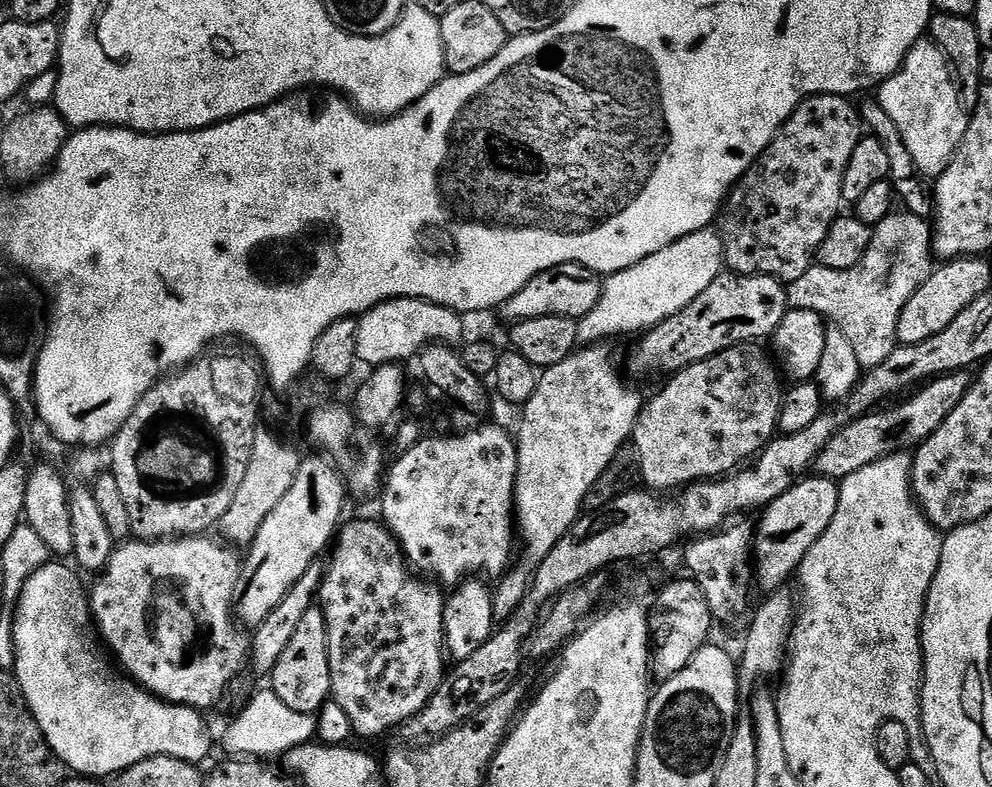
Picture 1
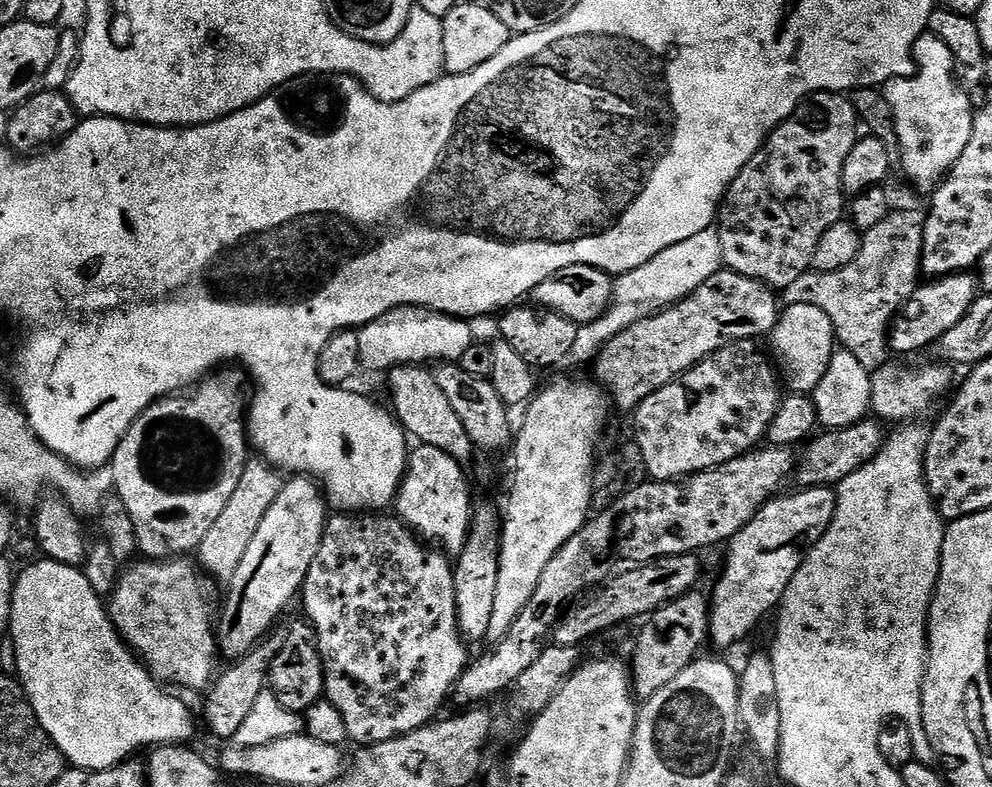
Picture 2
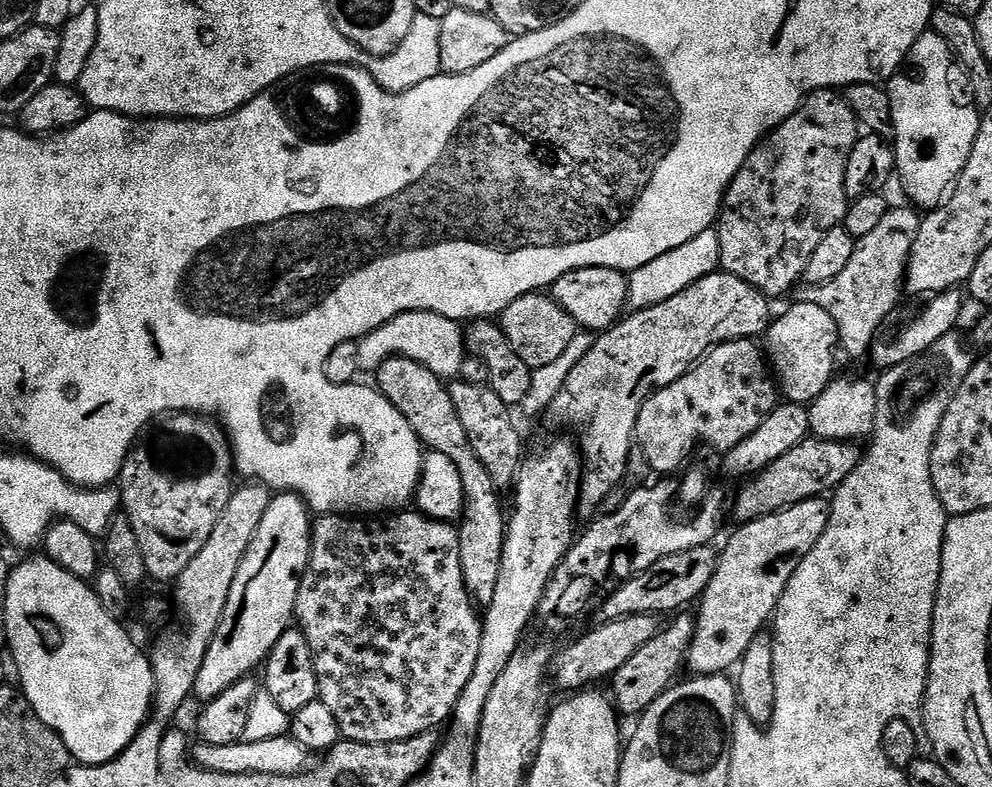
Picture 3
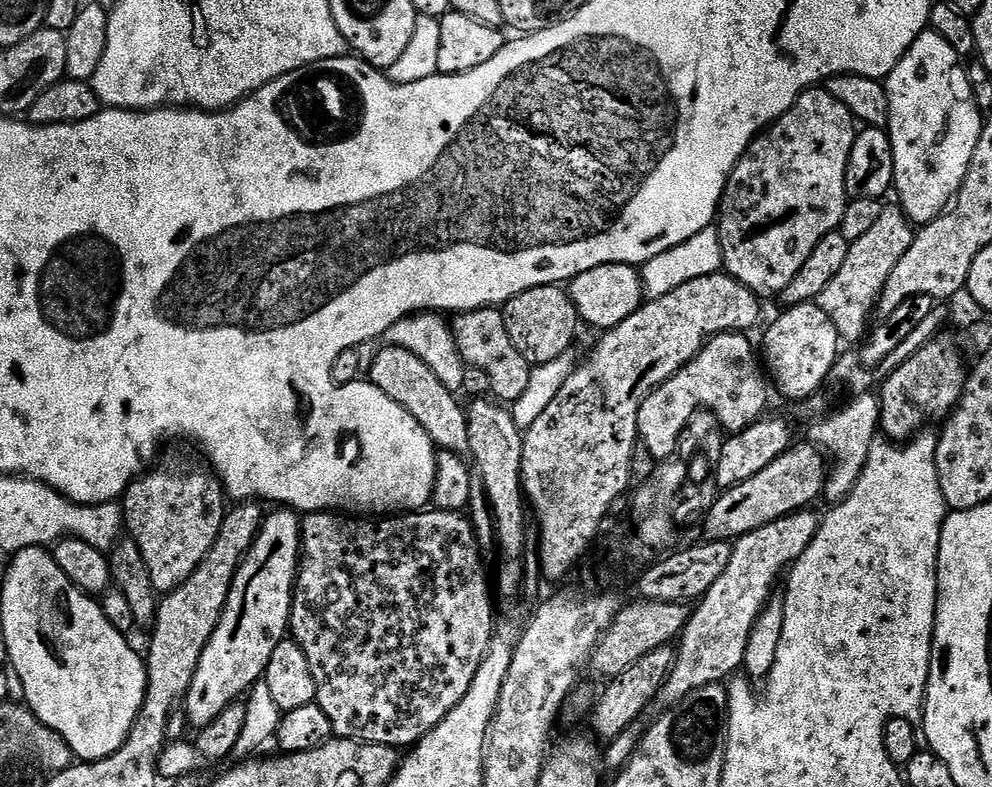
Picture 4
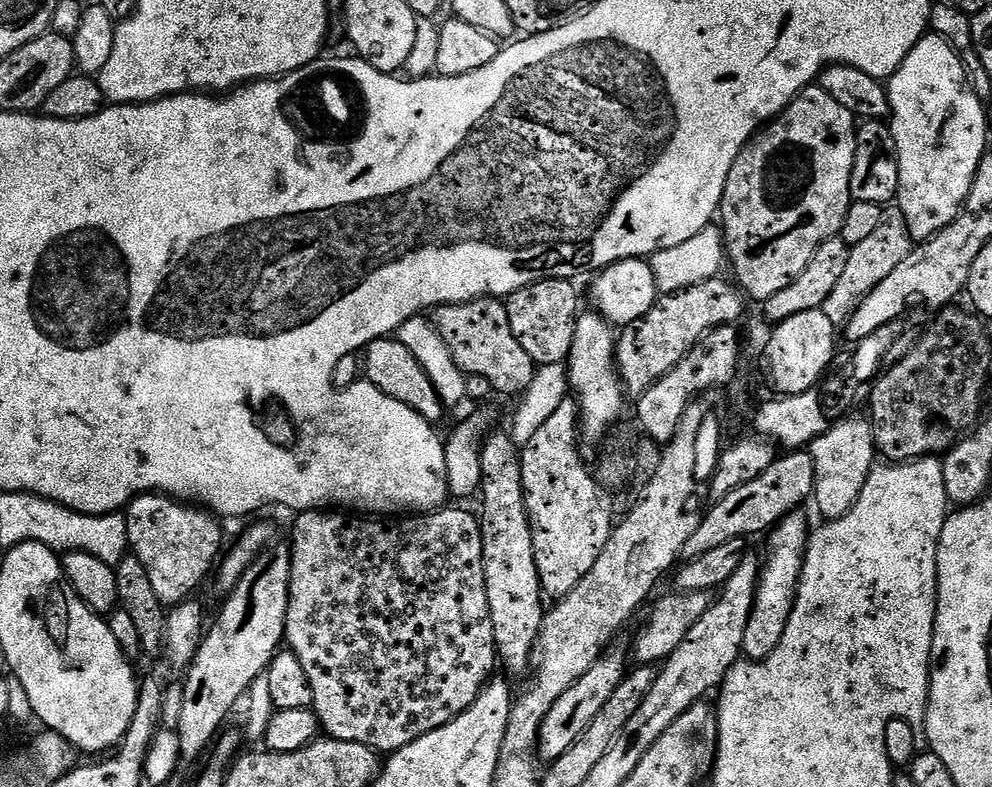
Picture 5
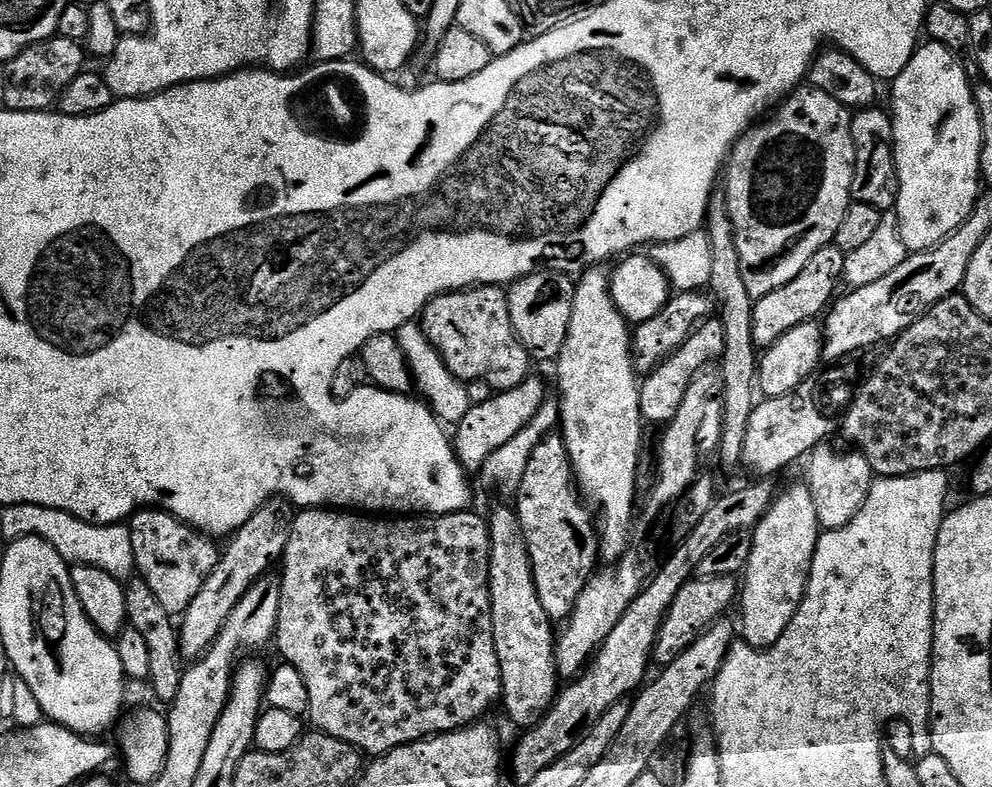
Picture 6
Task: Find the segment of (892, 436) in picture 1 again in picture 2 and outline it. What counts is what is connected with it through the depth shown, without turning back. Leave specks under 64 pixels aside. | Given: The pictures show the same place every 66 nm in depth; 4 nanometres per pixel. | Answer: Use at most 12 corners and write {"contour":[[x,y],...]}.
{"contour":[[865,418],[803,445],[800,488],[832,488],[882,450],[885,425]]}

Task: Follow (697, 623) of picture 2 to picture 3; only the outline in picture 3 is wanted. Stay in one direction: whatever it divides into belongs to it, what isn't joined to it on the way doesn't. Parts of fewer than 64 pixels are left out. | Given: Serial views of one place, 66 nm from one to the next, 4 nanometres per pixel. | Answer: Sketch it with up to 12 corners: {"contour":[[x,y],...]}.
{"contour":[[676,614],[610,678],[638,718],[681,675],[696,617]]}

